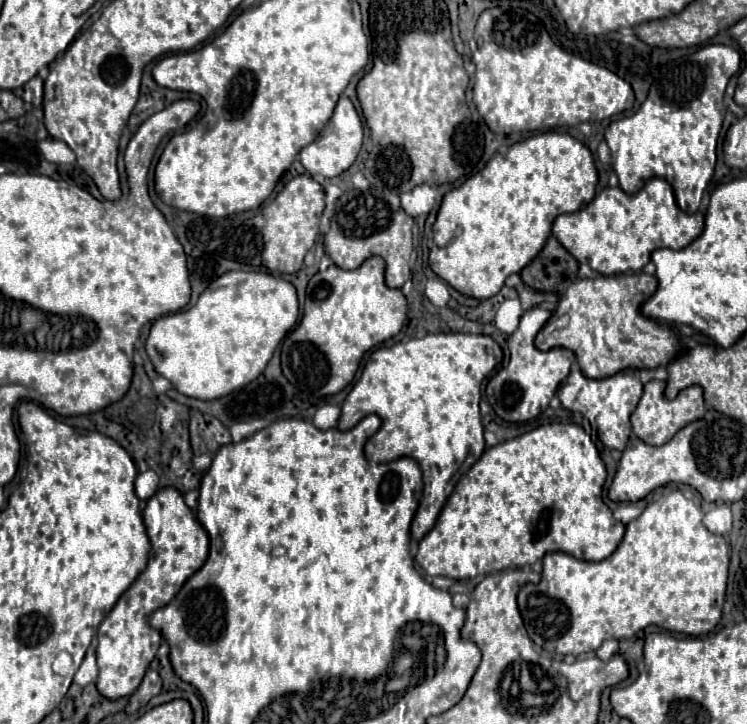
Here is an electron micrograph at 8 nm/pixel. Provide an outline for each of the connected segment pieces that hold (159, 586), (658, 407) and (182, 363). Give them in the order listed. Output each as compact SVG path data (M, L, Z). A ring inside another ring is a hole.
M163 487L147 501L143 521L153 547L149 563L137 581L121 595L97 631L97 689L107 699L127 697L139 687L145 669L155 657L149 617L177 595L179 587L203 567L209 555L209 535L175 487Z
M649 381L645 385L645 393L637 405L637 409L631 415L633 433L643 439L647 445L665 445L679 429L683 429L687 423L693 423L695 419L703 419L705 415L705 401L703 401L703 389L699 385L683 389L675 399L665 399L665 381Z
M229 271L211 283L189 309L159 317L147 335L145 351L155 371L193 399L211 401L257 379L275 347L299 315L295 287L271 273Z

